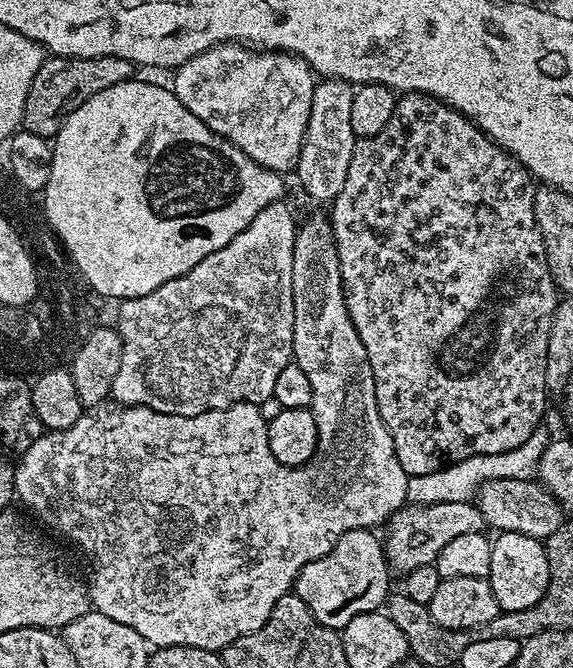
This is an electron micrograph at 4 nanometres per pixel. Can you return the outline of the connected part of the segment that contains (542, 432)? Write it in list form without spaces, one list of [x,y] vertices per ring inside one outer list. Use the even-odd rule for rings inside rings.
[[[544,426],[536,428],[534,434],[530,434],[530,438],[526,438],[526,442],[522,442],[520,446],[514,446],[512,450],[506,450],[502,454],[471,456],[465,460],[459,460],[457,464],[447,464],[445,468],[439,468],[437,472],[409,476],[408,500],[414,504],[458,502],[459,500],[468,500],[473,489],[484,484],[487,480],[497,480],[498,478],[529,479],[536,471],[540,455],[548,448],[550,433],[546,428]]]

